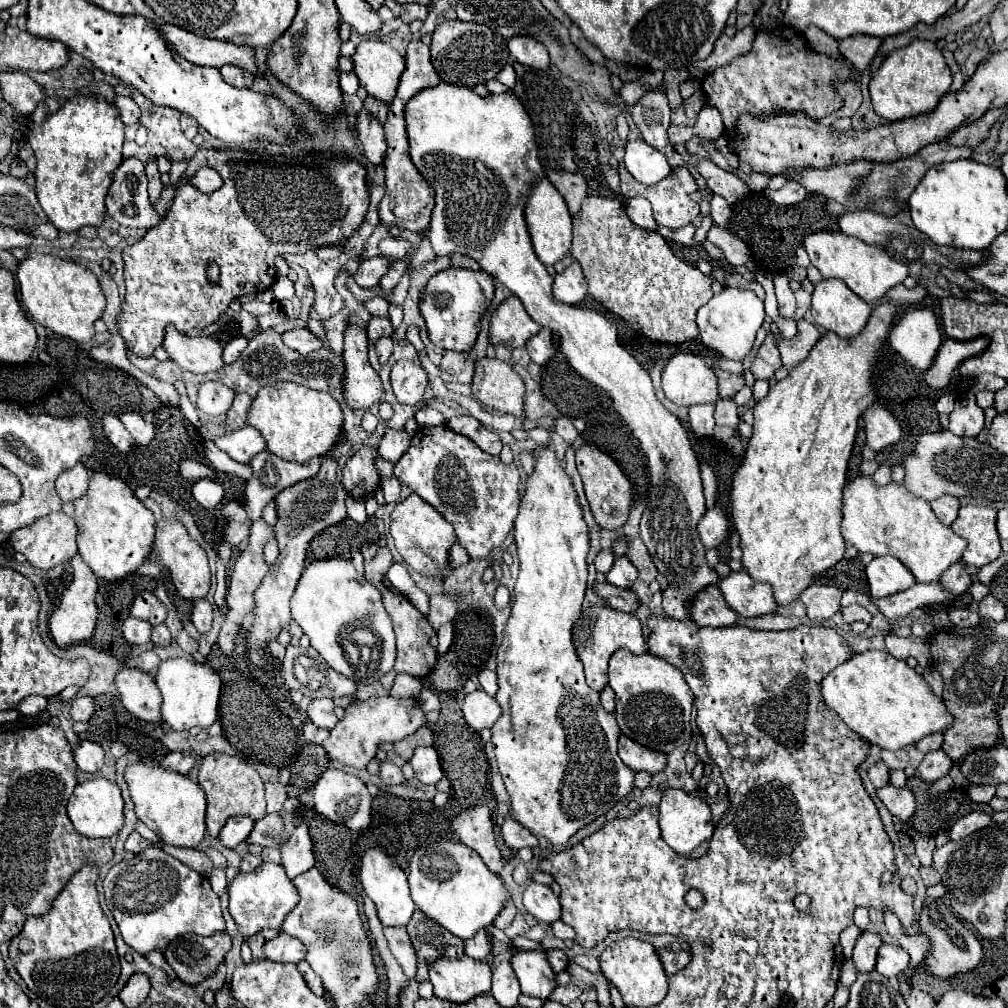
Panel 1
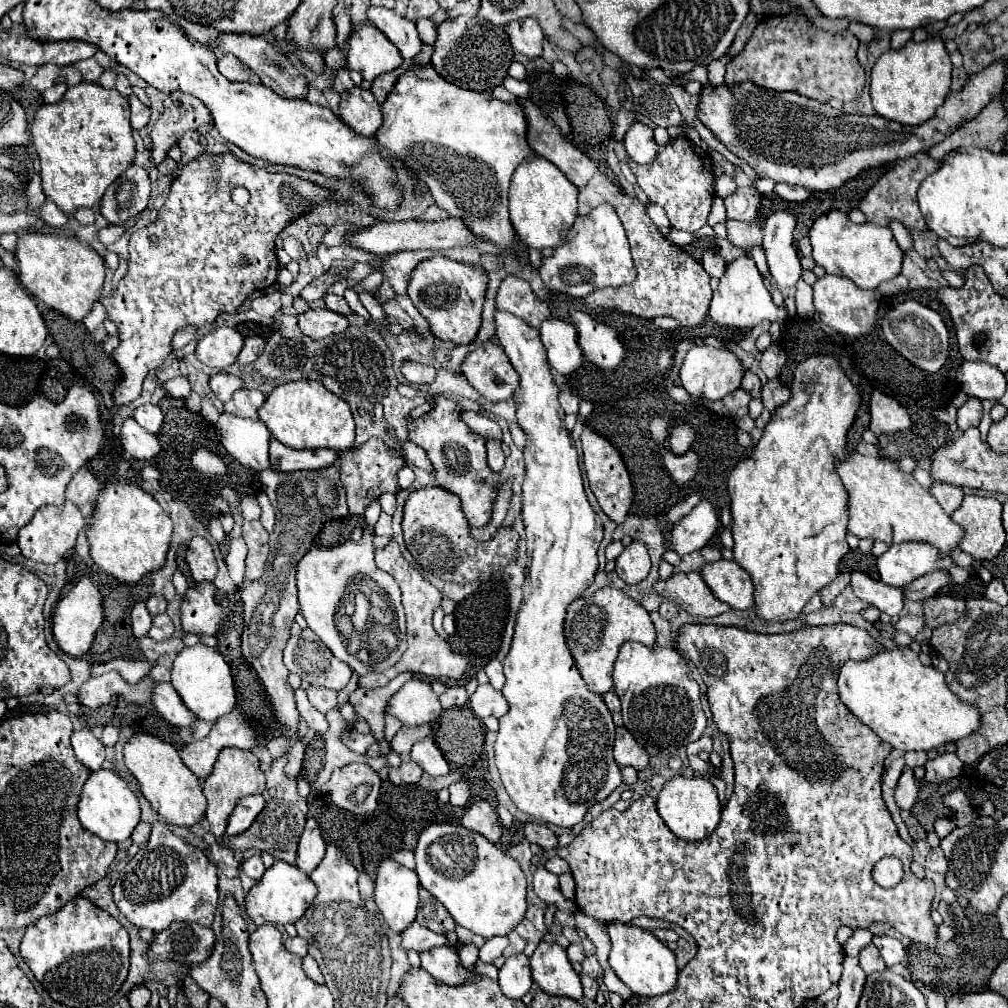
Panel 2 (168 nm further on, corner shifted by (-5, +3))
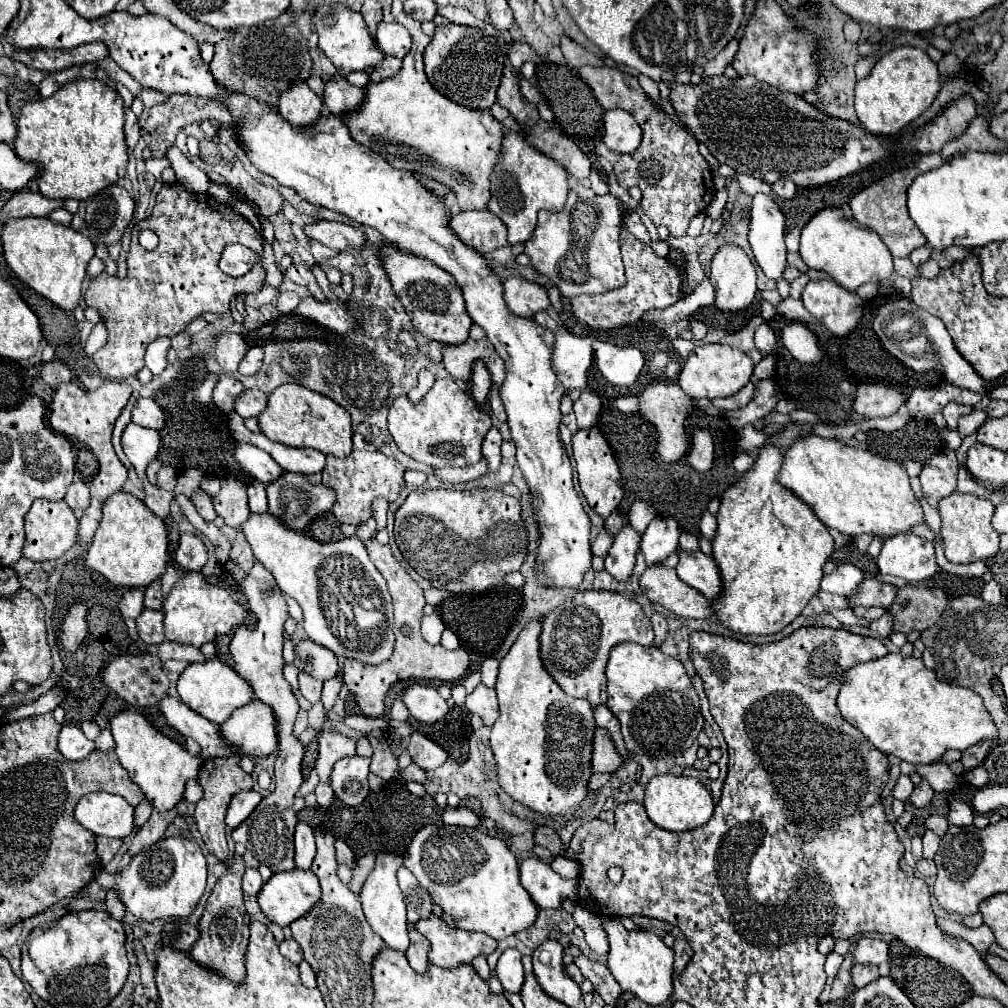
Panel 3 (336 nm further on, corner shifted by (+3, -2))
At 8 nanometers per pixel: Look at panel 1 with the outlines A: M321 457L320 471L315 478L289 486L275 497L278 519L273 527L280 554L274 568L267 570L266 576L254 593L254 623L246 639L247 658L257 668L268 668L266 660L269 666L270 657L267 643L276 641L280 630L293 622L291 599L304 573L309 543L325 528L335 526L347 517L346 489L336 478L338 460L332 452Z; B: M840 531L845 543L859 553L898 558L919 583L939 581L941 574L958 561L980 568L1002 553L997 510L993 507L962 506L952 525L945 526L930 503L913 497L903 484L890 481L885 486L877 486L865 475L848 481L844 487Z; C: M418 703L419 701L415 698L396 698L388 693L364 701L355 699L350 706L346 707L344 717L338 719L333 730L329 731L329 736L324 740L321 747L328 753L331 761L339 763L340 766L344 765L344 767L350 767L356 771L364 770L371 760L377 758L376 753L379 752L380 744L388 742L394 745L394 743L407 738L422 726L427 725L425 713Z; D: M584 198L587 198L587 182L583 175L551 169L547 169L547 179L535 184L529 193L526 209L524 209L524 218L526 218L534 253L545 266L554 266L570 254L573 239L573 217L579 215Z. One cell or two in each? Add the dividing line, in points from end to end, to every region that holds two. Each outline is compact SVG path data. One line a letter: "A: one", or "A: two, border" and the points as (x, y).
A: one
B: two, border (951, 526), (956, 533), (965, 539), (966, 547), (961, 554), (961, 560)
C: one
D: two, border (546, 179), (560, 194), (566, 204), (568, 213), (572, 217)

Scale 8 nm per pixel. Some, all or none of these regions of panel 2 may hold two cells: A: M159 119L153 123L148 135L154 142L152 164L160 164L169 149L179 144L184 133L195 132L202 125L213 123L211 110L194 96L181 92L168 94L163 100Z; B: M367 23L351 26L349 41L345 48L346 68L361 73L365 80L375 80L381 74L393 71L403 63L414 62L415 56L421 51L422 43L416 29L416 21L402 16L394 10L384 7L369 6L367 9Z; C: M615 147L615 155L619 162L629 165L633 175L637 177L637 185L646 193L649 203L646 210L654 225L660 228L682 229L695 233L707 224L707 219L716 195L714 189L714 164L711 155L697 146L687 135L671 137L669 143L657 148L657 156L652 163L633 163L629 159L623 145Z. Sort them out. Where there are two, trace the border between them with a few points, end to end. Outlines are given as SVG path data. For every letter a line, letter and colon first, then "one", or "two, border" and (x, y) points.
A: one
B: two, border (367, 22), (370, 22), (385, 35), (396, 48), (404, 62)
C: two, border (649, 202), (655, 202), (664, 210), (672, 227)

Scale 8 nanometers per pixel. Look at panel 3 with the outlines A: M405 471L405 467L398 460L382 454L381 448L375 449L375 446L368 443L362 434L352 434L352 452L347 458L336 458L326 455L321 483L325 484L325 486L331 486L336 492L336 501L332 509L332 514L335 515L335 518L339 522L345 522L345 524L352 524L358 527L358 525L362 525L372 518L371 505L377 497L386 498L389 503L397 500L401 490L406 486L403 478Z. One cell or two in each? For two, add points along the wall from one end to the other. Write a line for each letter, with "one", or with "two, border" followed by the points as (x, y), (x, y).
A: one

